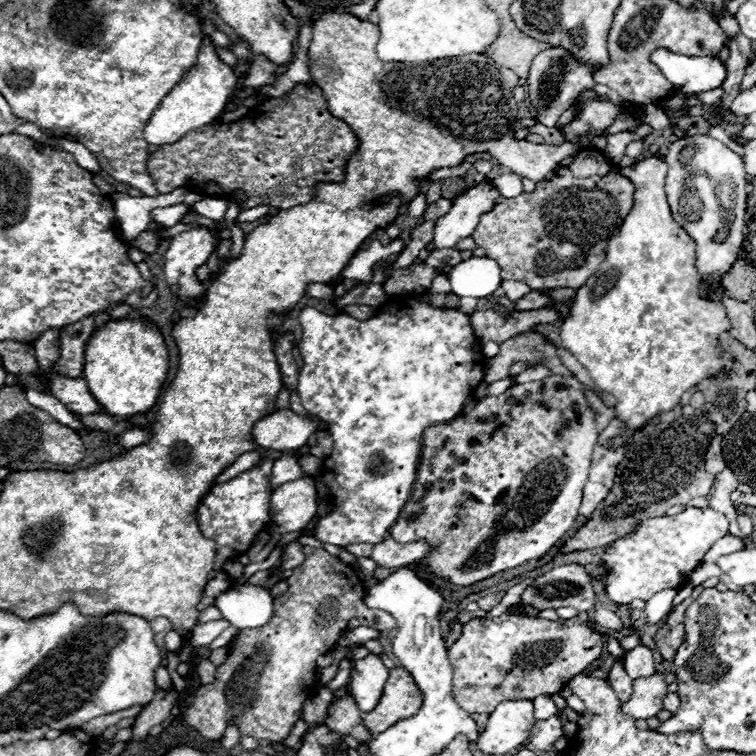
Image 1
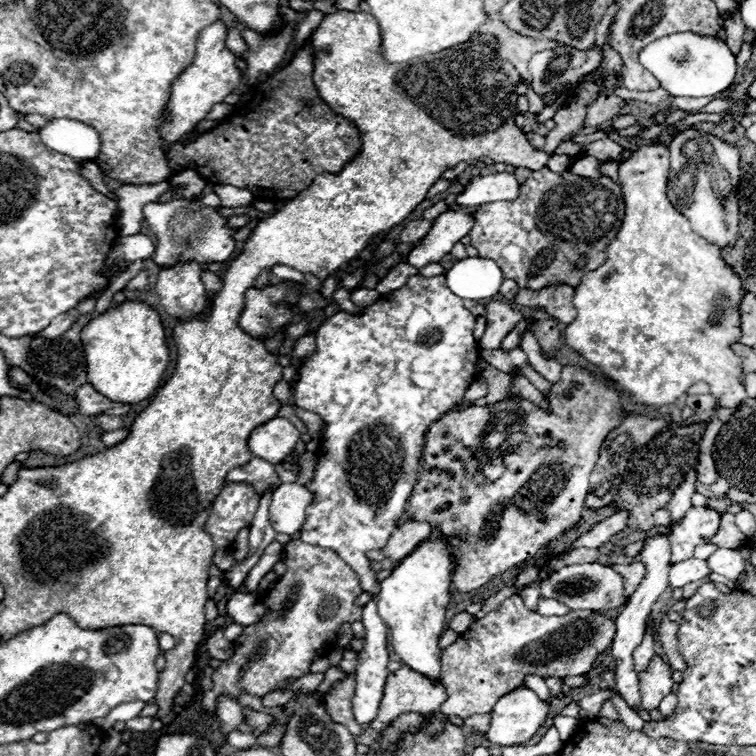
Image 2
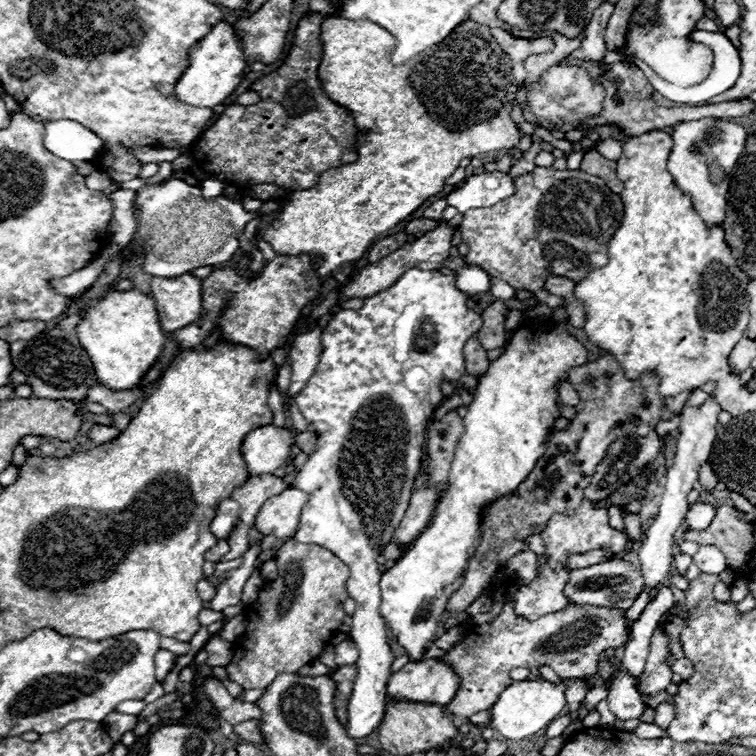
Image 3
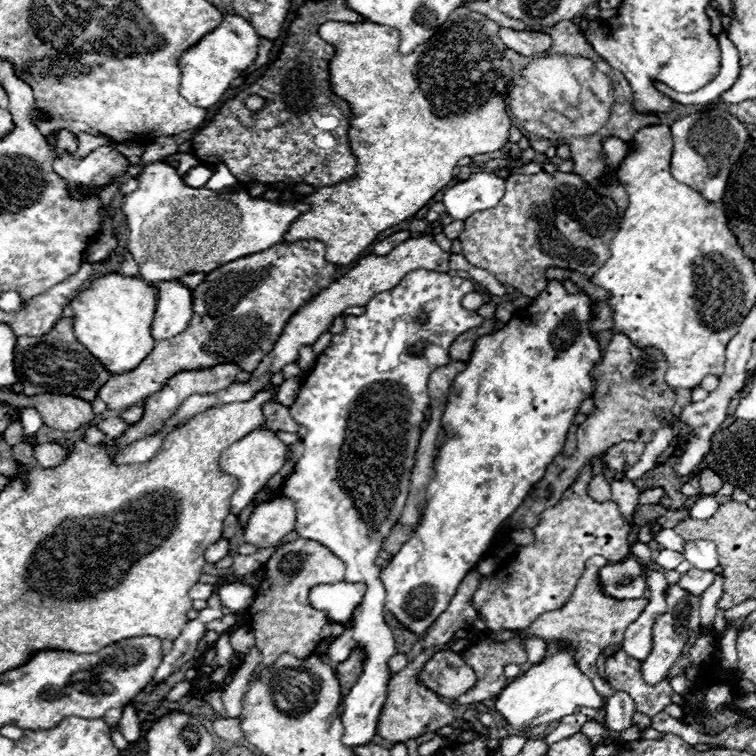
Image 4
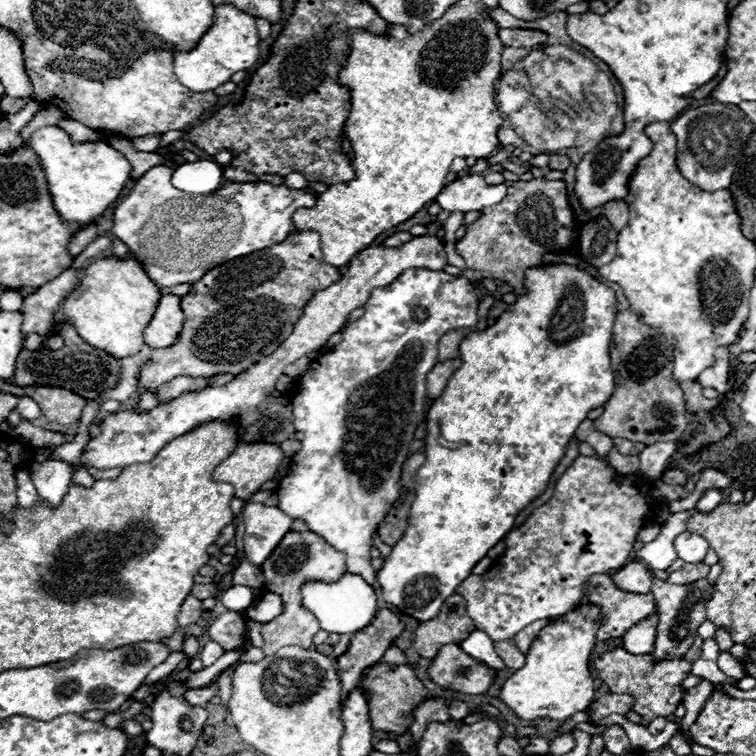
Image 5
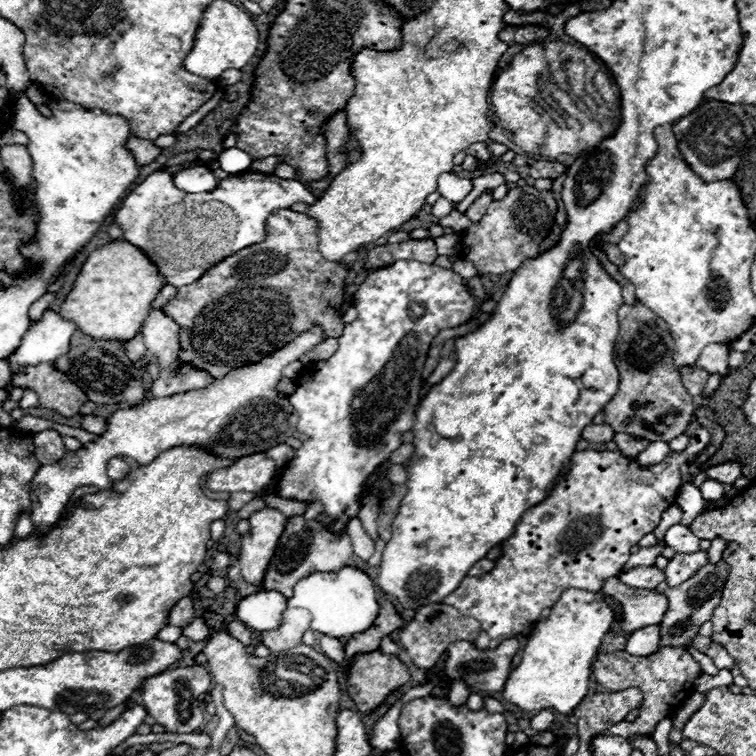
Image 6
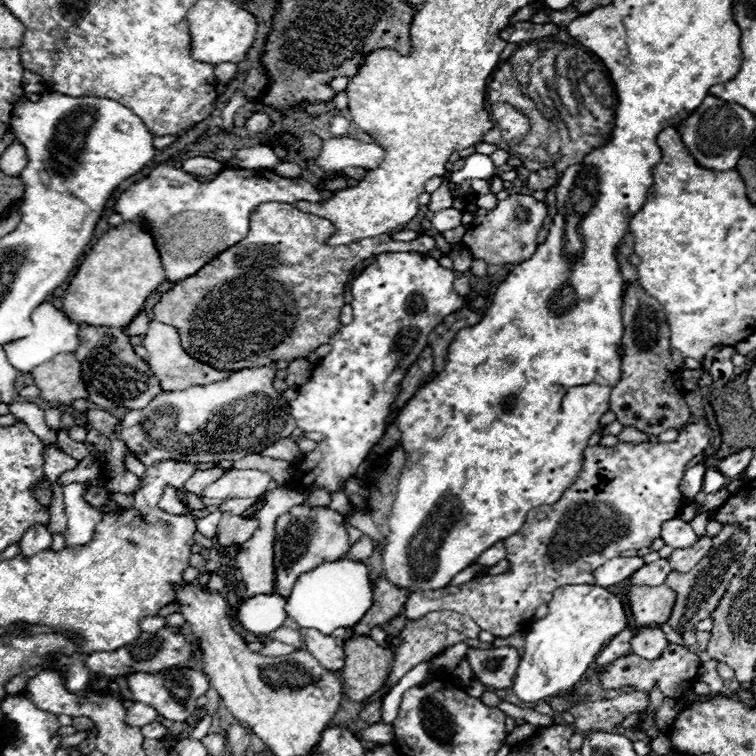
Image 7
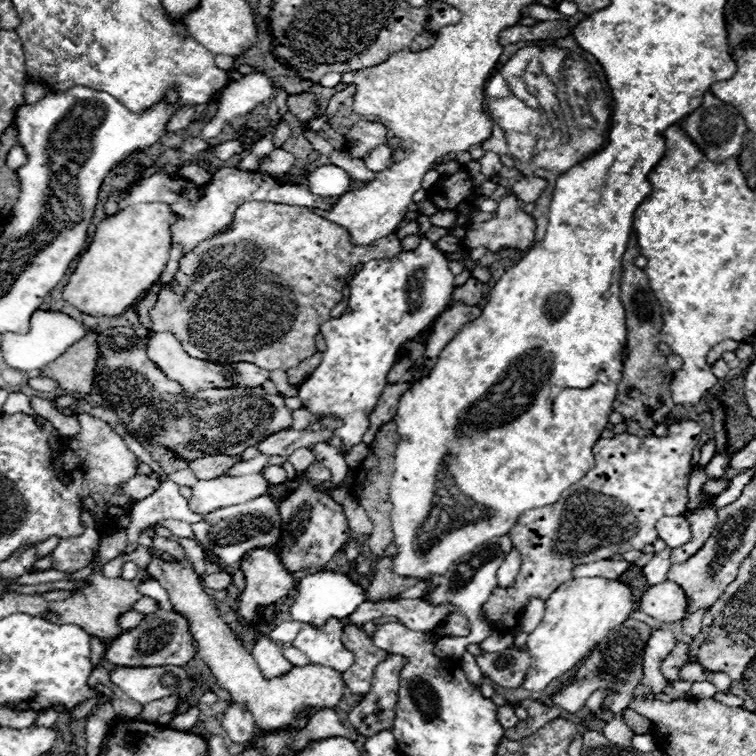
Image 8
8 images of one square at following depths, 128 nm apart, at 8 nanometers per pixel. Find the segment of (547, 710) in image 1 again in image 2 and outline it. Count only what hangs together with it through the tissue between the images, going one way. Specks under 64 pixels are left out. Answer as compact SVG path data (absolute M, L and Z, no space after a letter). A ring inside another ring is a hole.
M530 676L530 678L526 680L526 686L528 686L530 690L534 690L536 694L540 694L540 698L548 698L548 696L550 696L550 690L548 690L546 682L544 682L542 678L538 678L538 676ZM554 714L552 722L560 734L560 738L566 742L576 730L578 730L578 720L572 716L562 716L562 714Z

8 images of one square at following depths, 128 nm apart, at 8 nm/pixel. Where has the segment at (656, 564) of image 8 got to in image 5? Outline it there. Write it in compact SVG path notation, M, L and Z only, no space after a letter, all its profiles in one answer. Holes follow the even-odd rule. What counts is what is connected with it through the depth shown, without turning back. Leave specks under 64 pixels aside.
M628 562L612 574L612 580L620 590L634 594L648 594L652 586L652 574L642 562Z

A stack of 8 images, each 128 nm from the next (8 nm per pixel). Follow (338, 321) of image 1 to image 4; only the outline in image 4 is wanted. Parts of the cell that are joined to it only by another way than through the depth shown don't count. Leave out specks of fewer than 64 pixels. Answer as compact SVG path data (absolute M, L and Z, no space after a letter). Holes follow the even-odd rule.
M412 270L398 286L376 294L364 306L366 314L344 316L346 330L336 334L330 346L318 356L316 366L302 382L296 402L290 408L292 418L308 428L306 436L302 438L306 452L296 462L296 472L282 484L282 494L296 502L296 532L300 538L316 540L332 550L346 566L346 582L366 584L364 598L356 606L350 624L354 630L354 642L364 654L362 674L342 702L342 724L346 728L342 742L352 748L368 744L376 734L378 718L388 694L388 658L396 654L394 636L384 622L384 584L380 582L376 558L386 536L402 516L408 498L410 474L416 462L414 454L422 434L420 426L424 422L422 410L426 410L430 402L426 388L428 378L436 368L450 362L448 350L454 340L466 330L484 322L484 318L476 312L462 308L460 300L468 292L474 292L474 284L470 280L450 276L446 272Z

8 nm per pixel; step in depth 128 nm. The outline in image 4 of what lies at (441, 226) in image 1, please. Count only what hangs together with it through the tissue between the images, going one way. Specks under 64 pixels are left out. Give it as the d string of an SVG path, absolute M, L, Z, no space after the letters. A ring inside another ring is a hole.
M420 236L420 238L410 238L402 244L398 244L388 256L364 256L356 262L356 266L344 274L340 280L332 282L332 286L328 286L326 290L322 290L312 302L308 302L306 306L302 306L298 310L298 314L294 314L290 320L288 320L288 326L284 328L280 340L276 342L272 354L268 358L264 358L264 362L260 362L260 366L252 372L252 378L244 384L244 382L234 382L234 386L228 386L226 390L218 392L218 394L192 394L178 410L178 414L174 418L170 418L164 426L162 432L154 434L154 436L148 436L148 438L142 438L142 440L136 440L134 444L126 446L116 462L118 464L138 464L138 462L148 462L160 448L164 436L180 422L186 422L188 418L192 418L196 412L204 412L206 408L210 406L216 406L216 404L226 404L226 402L244 402L244 400L250 400L256 392L260 392L264 386L270 384L270 376L280 372L286 364L290 362L296 362L298 360L298 350L304 346L304 344L314 344L318 340L318 336L322 332L326 332L332 324L332 320L336 316L342 314L342 310L350 308L350 306L366 306L368 300L374 296L374 294L380 294L380 292L386 292L386 290L392 290L410 270L416 270L416 268L424 268L424 270L436 270L436 272L448 272L448 252L444 252L436 242L434 242L434 236Z

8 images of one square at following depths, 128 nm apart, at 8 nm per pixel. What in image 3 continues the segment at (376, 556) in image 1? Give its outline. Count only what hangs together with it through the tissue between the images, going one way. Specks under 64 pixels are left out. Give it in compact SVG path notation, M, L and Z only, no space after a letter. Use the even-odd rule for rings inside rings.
M422 472L416 476L416 484L414 484L414 492L410 498L410 506L400 522L400 526L396 528L392 540L402 546L402 548L410 548L410 544L428 528L432 514L434 514L434 500L436 500L436 490L424 490L422 488Z

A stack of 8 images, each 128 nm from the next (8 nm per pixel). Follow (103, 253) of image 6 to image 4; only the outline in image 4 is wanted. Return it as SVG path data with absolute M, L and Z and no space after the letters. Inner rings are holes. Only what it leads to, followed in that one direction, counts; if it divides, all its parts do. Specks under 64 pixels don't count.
M106 274L94 280L88 290L80 292L70 306L74 310L76 338L88 346L92 356L98 358L110 374L134 370L154 350L156 340L152 338L150 326L156 310L156 288L142 278Z

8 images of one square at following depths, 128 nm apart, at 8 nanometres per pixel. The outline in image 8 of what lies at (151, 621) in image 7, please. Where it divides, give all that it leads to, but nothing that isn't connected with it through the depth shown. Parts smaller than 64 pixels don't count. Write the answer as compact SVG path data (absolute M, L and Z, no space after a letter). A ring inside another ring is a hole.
M126 612L120 616L120 626L130 630L130 628L136 628L136 624L140 624L144 620L144 614L140 612Z

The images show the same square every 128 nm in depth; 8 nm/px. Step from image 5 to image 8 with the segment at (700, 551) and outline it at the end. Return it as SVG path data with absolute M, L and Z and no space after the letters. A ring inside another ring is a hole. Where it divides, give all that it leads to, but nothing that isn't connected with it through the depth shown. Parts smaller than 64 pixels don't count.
M684 516L660 518L660 522L656 522L656 532L670 548L680 548L686 542L690 542L690 538L692 538L690 524Z

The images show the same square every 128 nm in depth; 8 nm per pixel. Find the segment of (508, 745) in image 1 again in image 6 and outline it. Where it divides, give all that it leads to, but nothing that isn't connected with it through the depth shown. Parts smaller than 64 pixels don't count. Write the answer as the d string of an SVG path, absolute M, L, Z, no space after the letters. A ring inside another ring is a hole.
M566 590L560 596L560 602L552 608L550 616L536 622L532 628L522 652L522 662L510 672L502 696L526 712L554 710L560 716L574 712L588 694L590 666L598 654L602 636L610 630L612 620L614 612L600 592Z

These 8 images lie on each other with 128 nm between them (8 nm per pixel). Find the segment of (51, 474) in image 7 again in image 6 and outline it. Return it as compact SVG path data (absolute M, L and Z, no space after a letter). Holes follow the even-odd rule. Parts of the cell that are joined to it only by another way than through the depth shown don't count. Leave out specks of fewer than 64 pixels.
M44 430L32 436L34 442L34 456L40 464L54 464L64 458L66 448L62 444L62 436L56 430Z

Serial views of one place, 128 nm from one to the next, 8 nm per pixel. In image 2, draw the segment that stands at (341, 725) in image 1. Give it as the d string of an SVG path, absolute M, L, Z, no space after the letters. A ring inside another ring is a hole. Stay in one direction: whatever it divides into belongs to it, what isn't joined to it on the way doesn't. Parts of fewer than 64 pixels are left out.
M346 676L342 682L334 684L332 690L326 694L326 714L330 714L332 722L342 724L350 730L350 734L362 734L362 726L354 720L352 714L352 698L354 698L354 676Z

